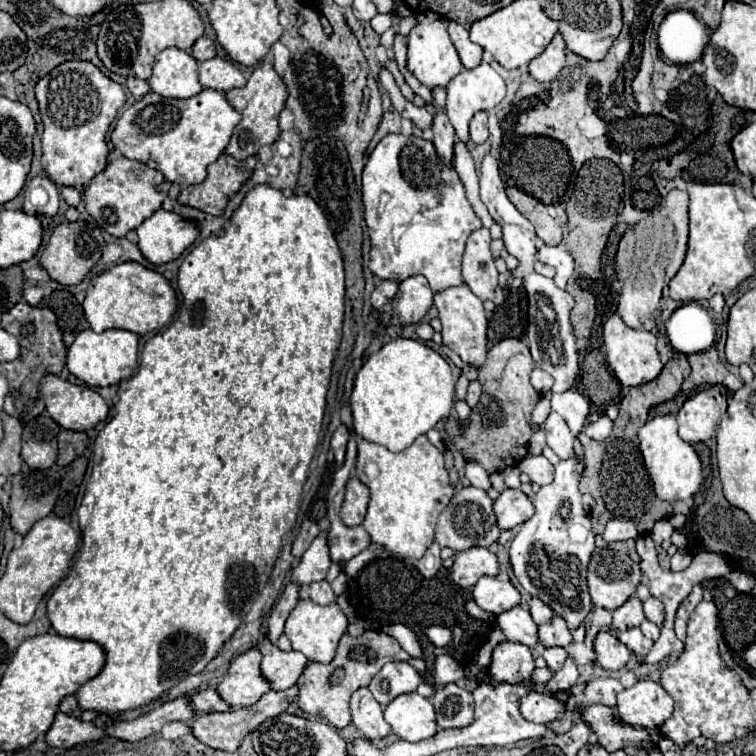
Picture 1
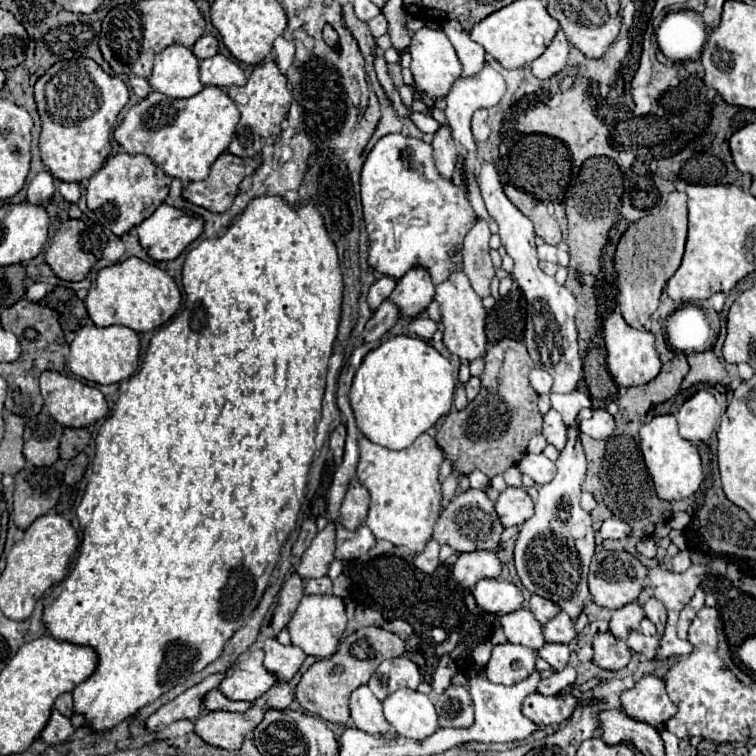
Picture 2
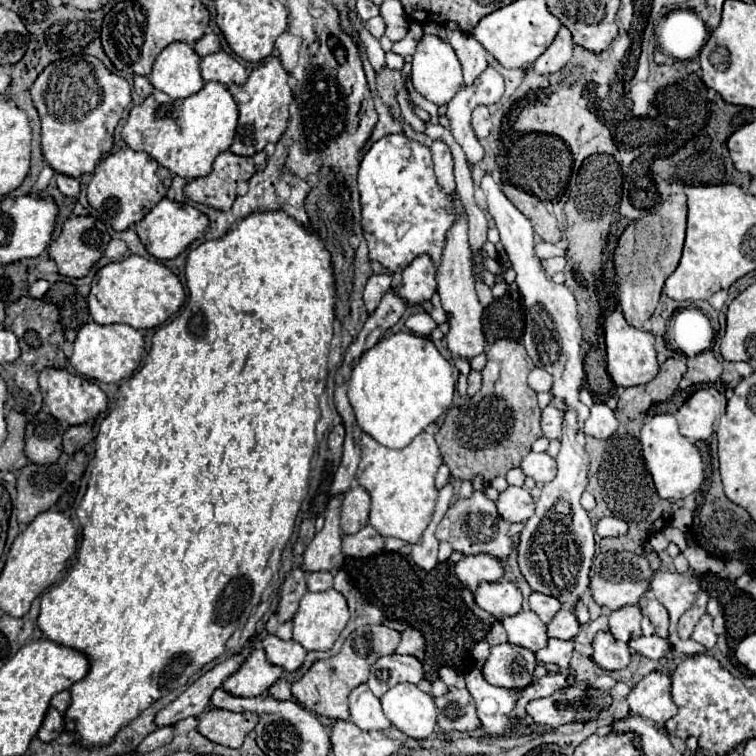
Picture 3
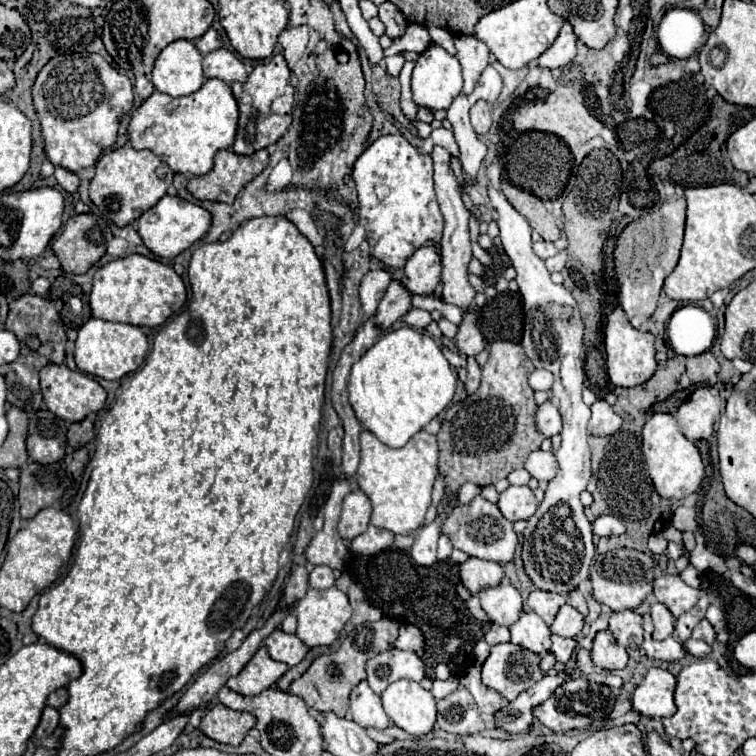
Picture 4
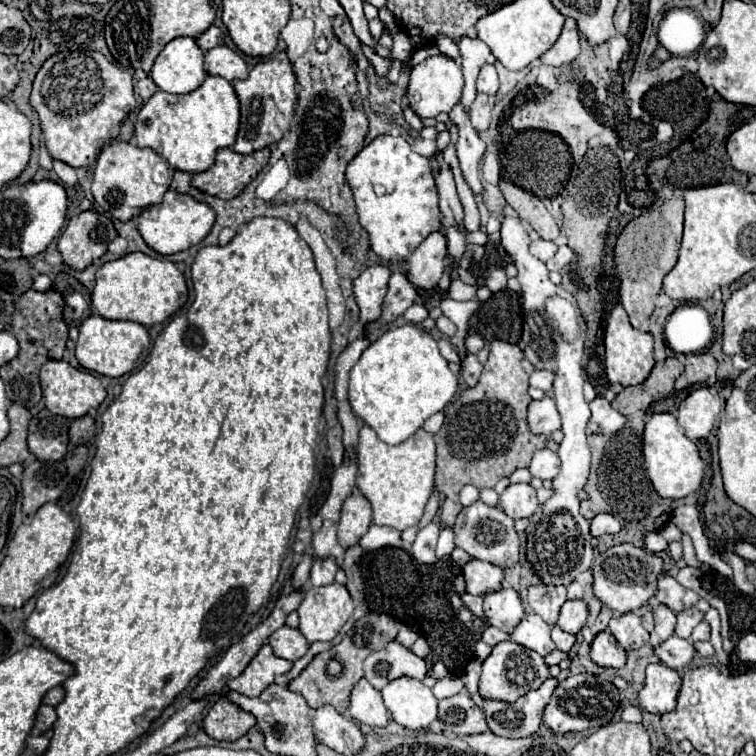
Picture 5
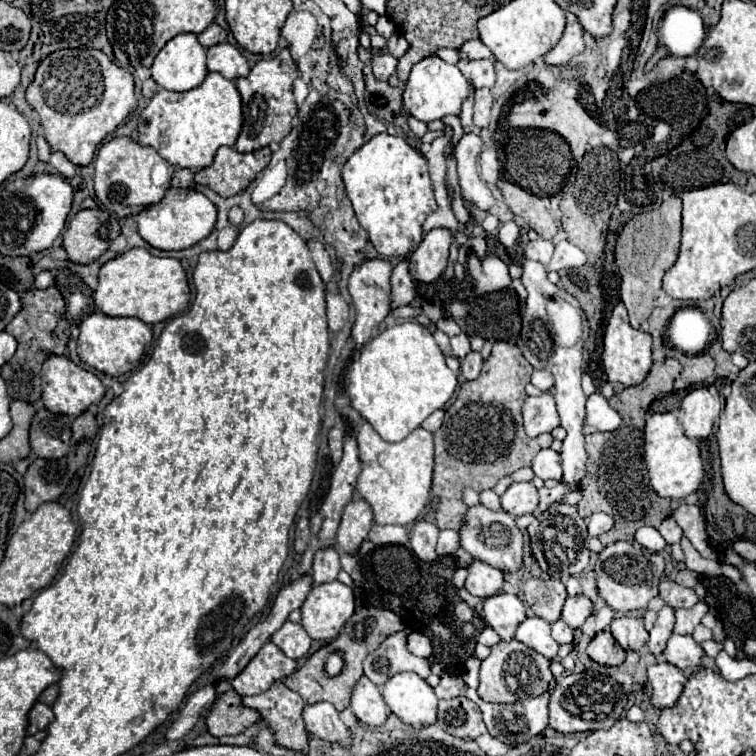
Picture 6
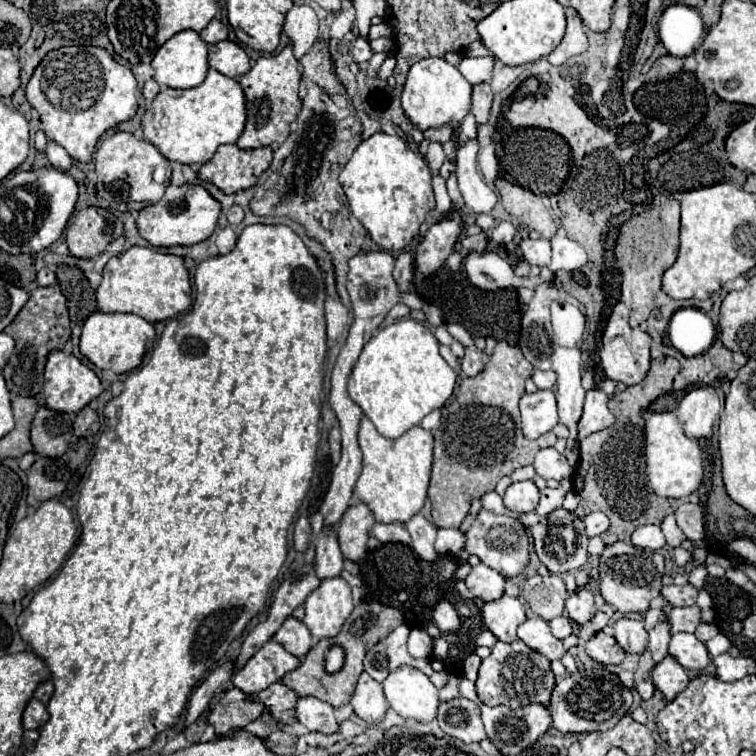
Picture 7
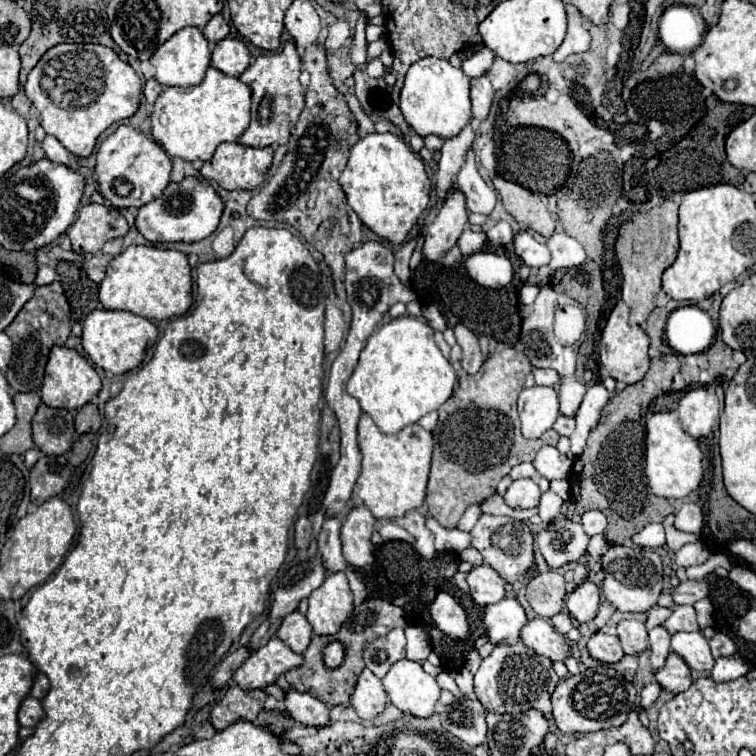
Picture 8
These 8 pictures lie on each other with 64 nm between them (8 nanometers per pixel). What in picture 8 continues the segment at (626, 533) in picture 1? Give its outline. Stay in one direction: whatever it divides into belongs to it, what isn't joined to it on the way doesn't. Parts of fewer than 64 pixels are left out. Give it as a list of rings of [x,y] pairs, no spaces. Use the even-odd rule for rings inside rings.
[[[590,510],[586,512],[582,518],[580,518],[582,526],[584,526],[584,532],[588,536],[594,536],[594,534],[602,534],[604,528],[606,528],[606,516],[600,512],[600,510]]]

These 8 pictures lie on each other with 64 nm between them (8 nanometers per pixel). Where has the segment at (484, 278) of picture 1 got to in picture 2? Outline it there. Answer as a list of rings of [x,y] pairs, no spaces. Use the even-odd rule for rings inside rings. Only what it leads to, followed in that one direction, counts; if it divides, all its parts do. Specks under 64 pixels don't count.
[[[476,216],[474,226],[468,230],[464,238],[464,266],[466,274],[478,296],[490,296],[490,280],[494,278],[494,266],[488,254],[490,228],[488,222]]]

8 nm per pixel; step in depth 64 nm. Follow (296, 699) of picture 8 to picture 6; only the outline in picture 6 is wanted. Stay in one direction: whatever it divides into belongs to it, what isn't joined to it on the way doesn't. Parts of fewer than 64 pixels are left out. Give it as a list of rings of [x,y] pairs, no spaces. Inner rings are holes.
[[[330,702],[306,704],[302,710],[302,718],[304,718],[306,730],[312,736],[318,736],[326,742],[338,742],[342,746],[350,746],[350,730],[338,718],[338,712]]]

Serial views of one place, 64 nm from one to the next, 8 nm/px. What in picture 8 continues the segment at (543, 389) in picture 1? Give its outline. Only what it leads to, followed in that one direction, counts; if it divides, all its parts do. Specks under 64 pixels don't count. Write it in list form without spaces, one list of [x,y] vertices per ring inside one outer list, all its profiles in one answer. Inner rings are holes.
[[[536,368],[534,376],[536,376],[536,384],[538,386],[554,386],[560,380],[558,372],[552,370],[552,368]]]

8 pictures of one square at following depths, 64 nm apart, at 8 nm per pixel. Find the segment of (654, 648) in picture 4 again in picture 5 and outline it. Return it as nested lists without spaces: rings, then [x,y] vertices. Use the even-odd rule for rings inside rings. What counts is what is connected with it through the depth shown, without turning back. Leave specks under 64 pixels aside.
[[[670,636],[664,644],[660,644],[656,650],[656,656],[670,668],[684,668],[694,660],[694,644],[690,640],[684,640],[680,636]]]

